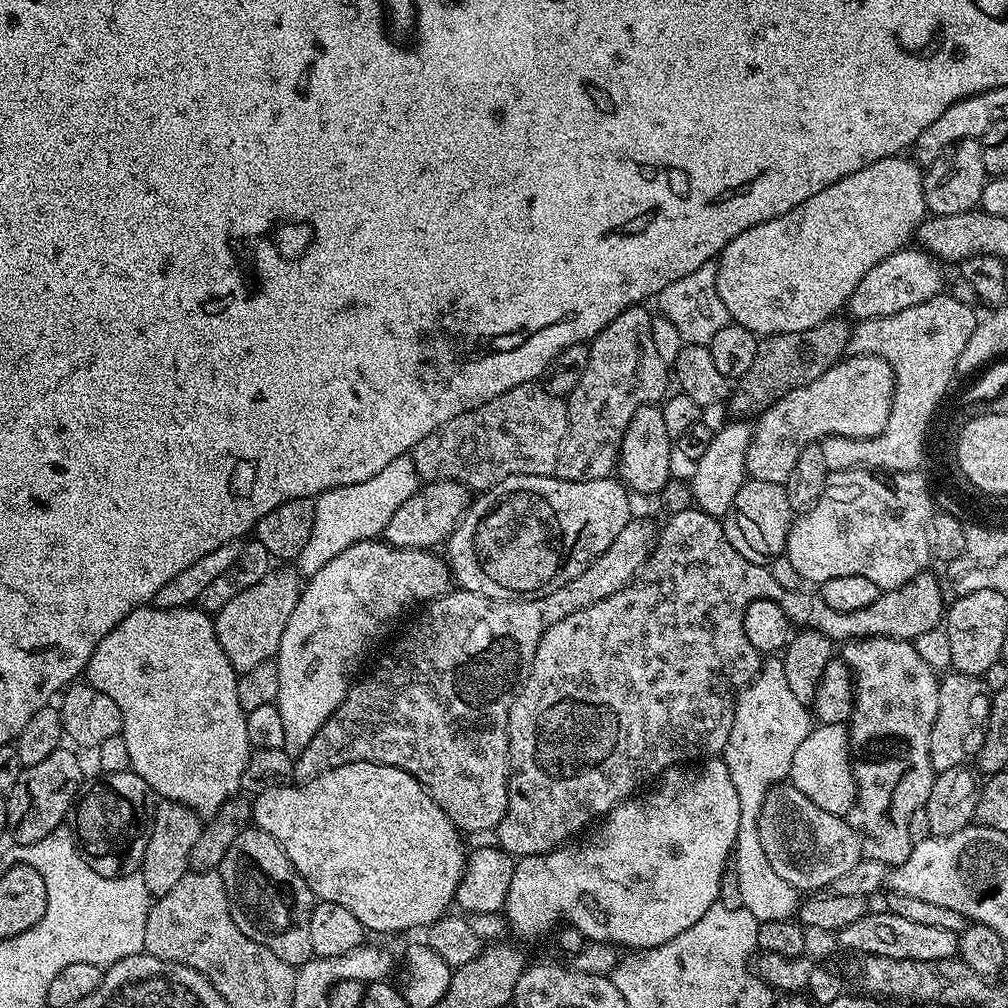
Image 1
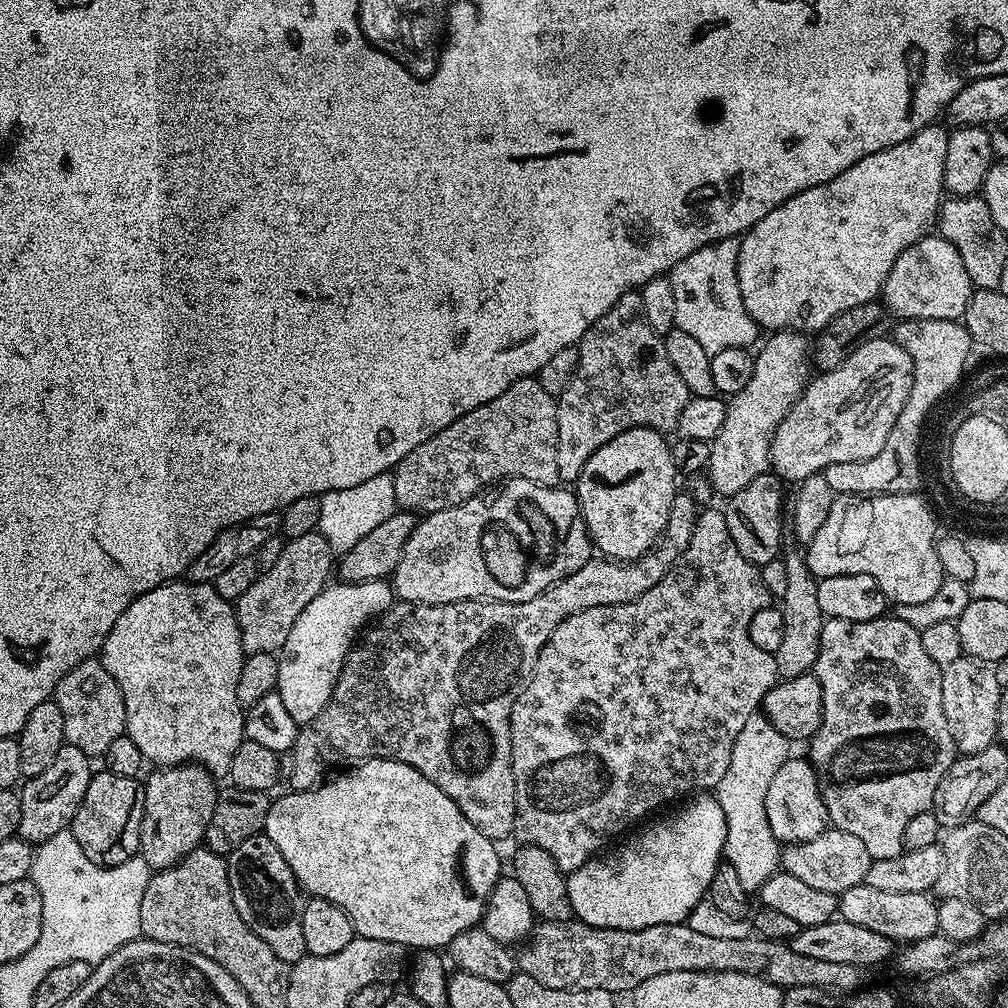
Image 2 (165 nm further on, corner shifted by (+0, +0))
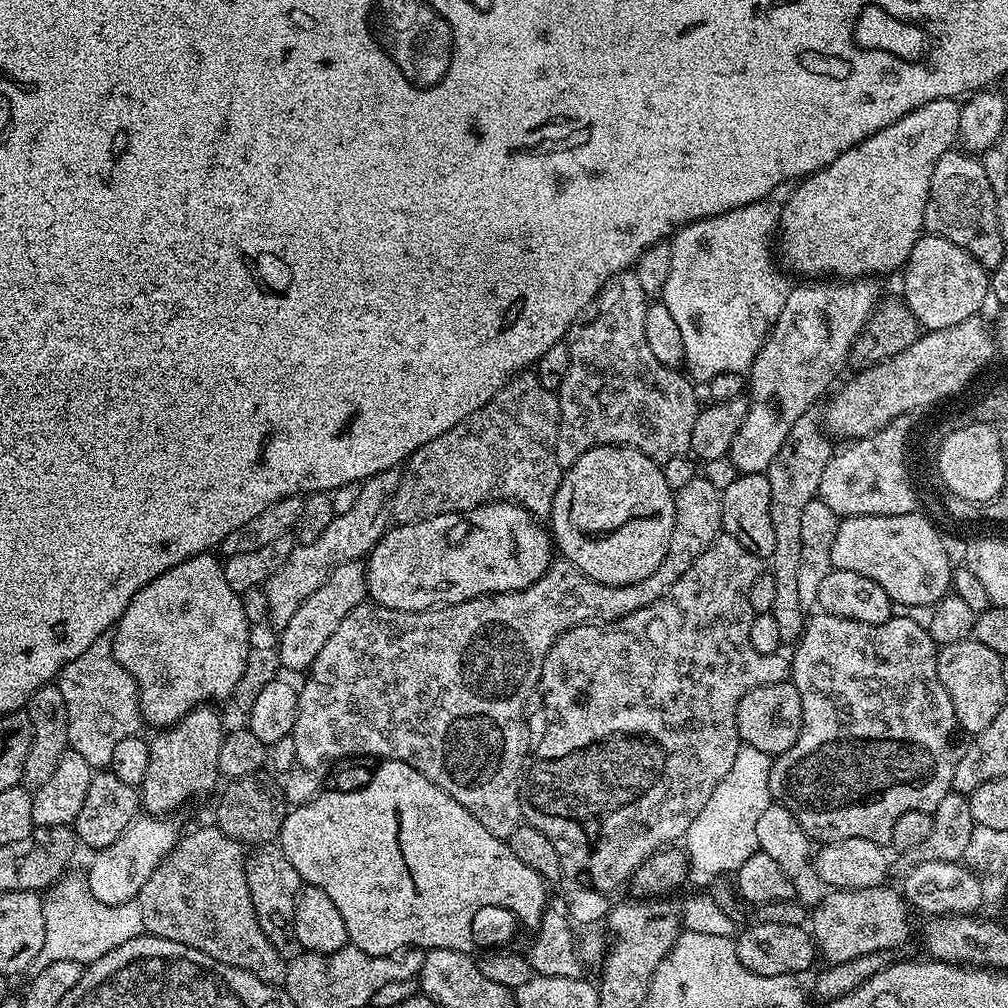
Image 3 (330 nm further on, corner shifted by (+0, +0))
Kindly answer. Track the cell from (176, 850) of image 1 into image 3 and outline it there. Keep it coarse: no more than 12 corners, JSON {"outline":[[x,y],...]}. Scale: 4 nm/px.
{"outline":[[195,708],[157,731],[138,789],[171,817],[217,791],[226,725]]}

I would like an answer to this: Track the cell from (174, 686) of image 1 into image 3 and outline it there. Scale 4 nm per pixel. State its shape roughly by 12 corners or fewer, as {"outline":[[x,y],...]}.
{"outline":[[212,554],[134,594],[111,633],[145,725],[227,701],[250,647]]}

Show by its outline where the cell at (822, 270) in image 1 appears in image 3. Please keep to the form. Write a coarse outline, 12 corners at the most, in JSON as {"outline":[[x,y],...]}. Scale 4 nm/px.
{"outline":[[926,102],[803,177],[800,278],[881,278],[924,232],[960,104]]}

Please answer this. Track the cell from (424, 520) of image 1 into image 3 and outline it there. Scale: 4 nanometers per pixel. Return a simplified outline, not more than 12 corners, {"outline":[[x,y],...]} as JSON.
{"outline":[[359,560],[342,562],[279,629],[281,669],[303,673],[368,599]]}

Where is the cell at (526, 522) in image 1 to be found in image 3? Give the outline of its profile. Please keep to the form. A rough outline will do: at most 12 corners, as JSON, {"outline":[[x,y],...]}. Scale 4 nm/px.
{"outline":[[497,500],[389,527],[371,603],[427,612],[542,578],[554,541]]}

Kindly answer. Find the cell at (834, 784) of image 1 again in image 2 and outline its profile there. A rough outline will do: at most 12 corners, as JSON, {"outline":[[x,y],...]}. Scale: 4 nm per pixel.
{"outline":[[789,758],[766,790],[766,818],[784,846],[829,827],[811,760]]}

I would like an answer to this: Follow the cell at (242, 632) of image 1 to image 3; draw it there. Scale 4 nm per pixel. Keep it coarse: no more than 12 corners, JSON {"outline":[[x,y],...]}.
{"outline":[[401,469],[359,485],[354,506],[263,585],[276,630],[342,562],[363,561],[393,523]]}

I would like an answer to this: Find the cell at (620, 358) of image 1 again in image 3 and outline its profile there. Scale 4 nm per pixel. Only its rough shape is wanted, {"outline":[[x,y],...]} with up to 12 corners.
{"outline":[[619,272],[568,332],[556,457],[689,451],[693,381]]}

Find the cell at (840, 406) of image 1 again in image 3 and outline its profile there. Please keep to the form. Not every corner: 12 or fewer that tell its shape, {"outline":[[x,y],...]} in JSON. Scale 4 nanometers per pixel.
{"outline":[[984,323],[925,331],[857,371],[822,412],[863,440],[906,408],[956,396],[988,356]]}

